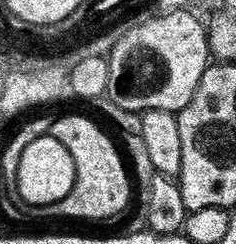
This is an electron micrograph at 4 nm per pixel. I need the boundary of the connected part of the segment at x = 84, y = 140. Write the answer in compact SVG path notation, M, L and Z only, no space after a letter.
M64 115L53 127L50 134L74 157L76 180L70 197L66 197L54 208L55 215L64 219L77 219L80 223L104 223L116 219L132 203L134 179L130 174L125 156L116 148L116 143L95 123L84 115Z

